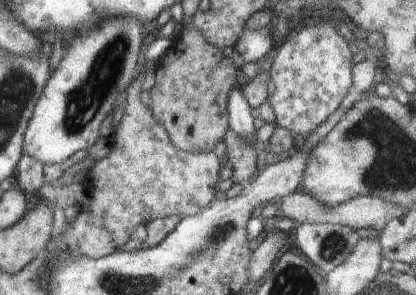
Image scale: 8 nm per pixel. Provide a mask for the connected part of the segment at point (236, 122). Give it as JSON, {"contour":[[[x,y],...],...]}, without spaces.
{"contour":[[[239,86],[233,88],[227,100],[228,130],[233,130],[237,138],[243,138],[247,142],[256,137],[256,129],[253,125],[254,116],[251,110],[241,88]]]}

